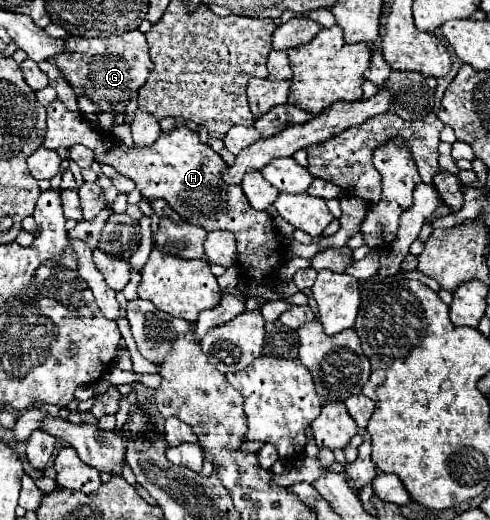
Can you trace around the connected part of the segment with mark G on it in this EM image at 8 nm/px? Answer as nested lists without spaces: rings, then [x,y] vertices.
[[[125,33],[121,37],[73,37],[65,43],[67,53],[59,53],[49,63],[59,67],[63,77],[75,91],[85,91],[101,109],[101,113],[113,109],[113,113],[121,113],[127,105],[129,97],[139,91],[139,87],[147,81],[147,75],[153,71],[153,61],[149,57],[147,39],[143,33]]]

